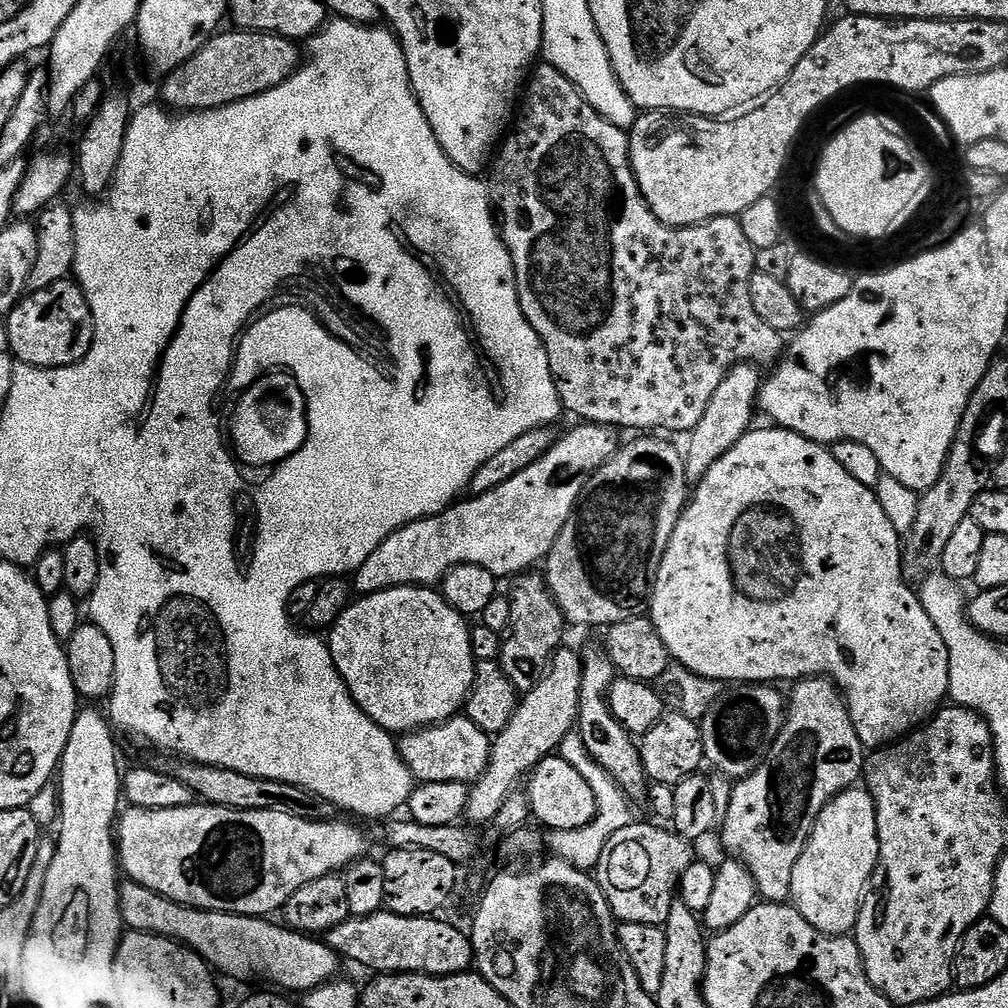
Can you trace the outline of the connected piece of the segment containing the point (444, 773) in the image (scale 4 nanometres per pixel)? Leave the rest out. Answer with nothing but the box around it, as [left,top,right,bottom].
[398,714,493,785]

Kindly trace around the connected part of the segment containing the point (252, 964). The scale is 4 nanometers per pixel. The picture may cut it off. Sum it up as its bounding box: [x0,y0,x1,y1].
[120,878,341,994]

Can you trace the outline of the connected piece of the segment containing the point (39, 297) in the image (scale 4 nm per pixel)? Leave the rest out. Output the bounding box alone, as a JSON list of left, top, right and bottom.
[6,279,96,368]

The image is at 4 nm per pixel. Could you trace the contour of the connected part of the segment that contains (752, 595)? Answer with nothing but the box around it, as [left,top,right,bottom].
[650,427,950,749]

